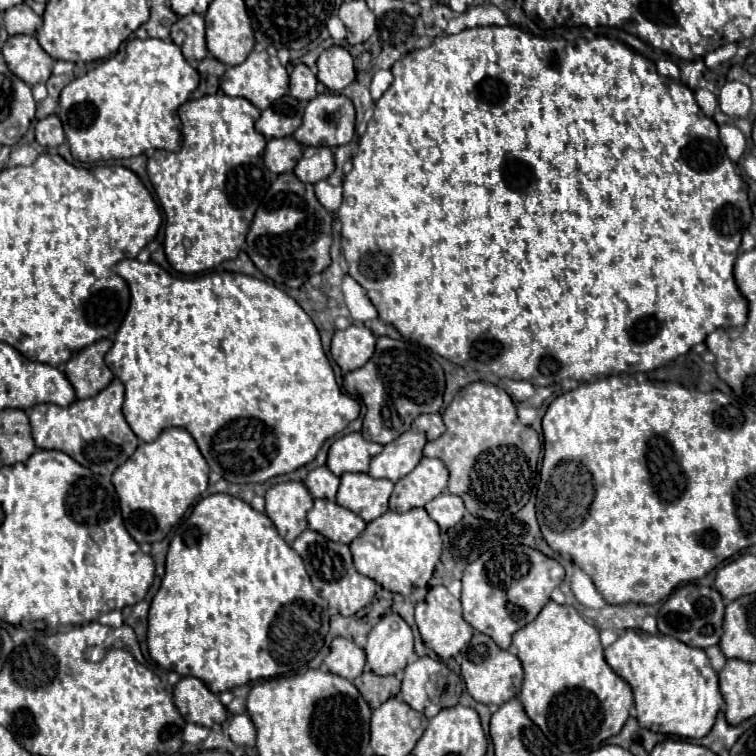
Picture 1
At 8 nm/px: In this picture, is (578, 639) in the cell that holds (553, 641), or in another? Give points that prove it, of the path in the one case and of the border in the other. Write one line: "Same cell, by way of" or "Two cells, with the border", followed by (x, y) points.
Same cell, by way of (564, 647)

